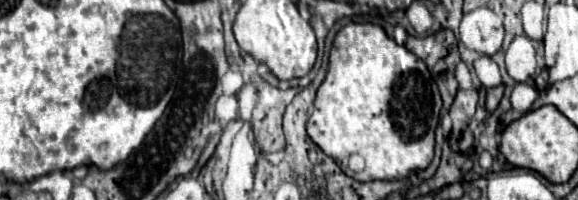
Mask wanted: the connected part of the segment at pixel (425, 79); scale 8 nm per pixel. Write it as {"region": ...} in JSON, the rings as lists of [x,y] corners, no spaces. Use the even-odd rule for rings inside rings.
{"region":[[[348,23],[338,31],[330,49],[330,67],[316,93],[314,111],[308,119],[308,135],[326,155],[336,159],[348,177],[362,183],[392,181],[430,165],[434,157],[434,131],[438,125],[440,107],[442,99],[438,87],[426,65],[414,53],[388,37],[380,25]],[[354,153],[366,161],[366,167],[360,173],[354,173],[348,167],[348,159]]]}

